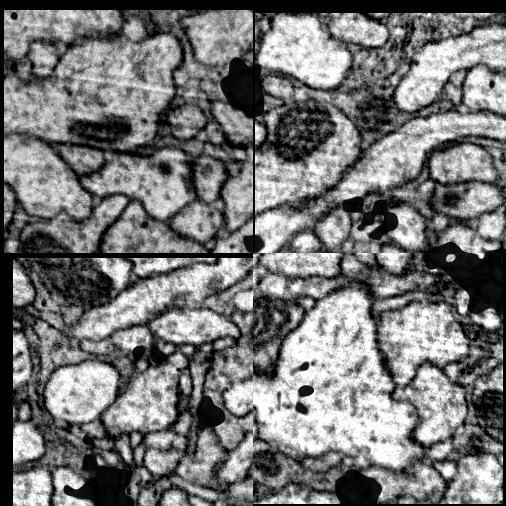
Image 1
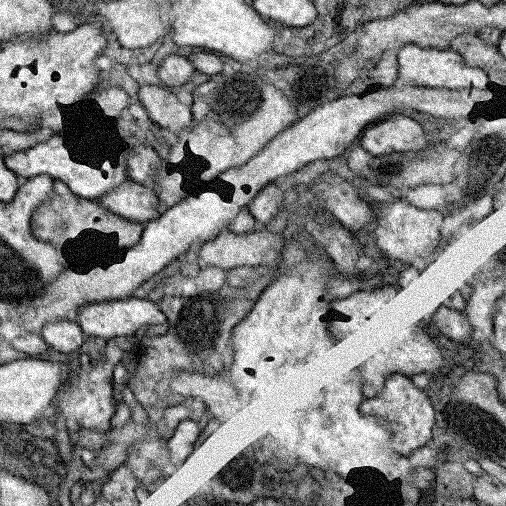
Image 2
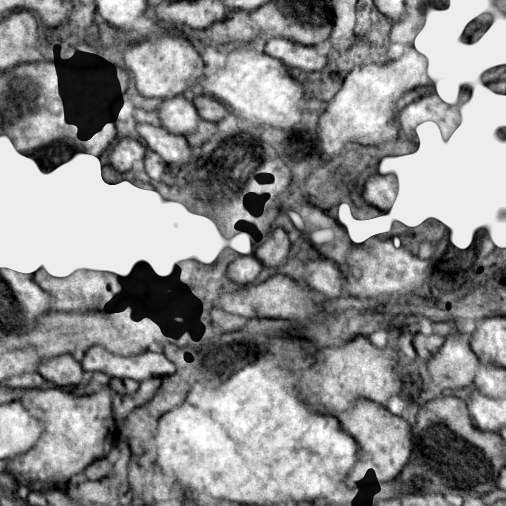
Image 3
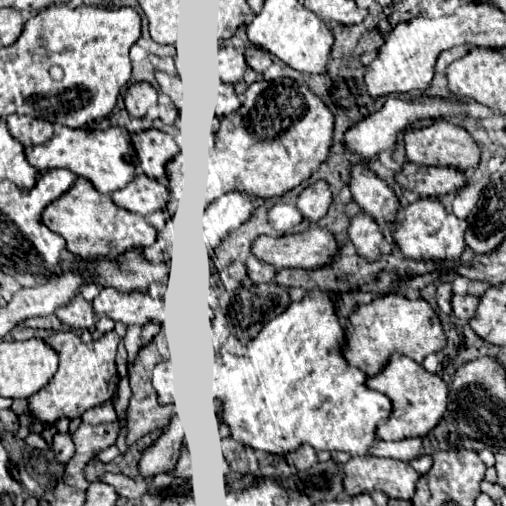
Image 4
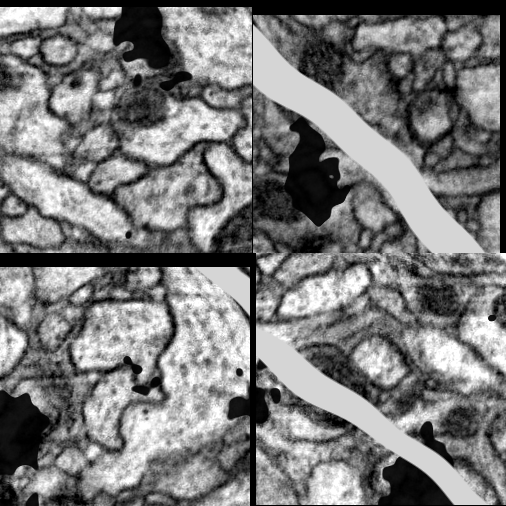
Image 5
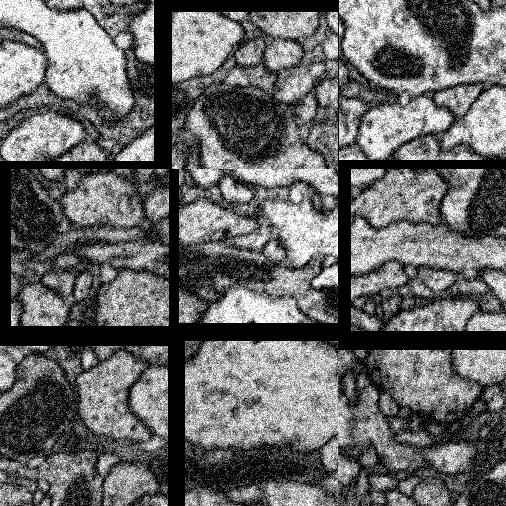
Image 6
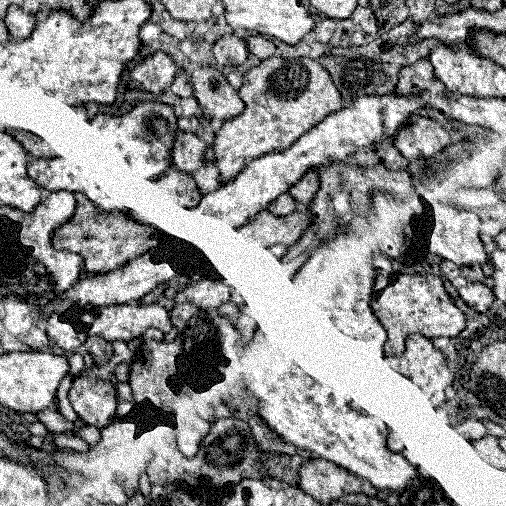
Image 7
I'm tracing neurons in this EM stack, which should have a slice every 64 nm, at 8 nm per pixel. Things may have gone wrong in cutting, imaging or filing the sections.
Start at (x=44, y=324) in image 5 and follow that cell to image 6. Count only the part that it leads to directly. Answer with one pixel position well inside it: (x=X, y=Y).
(x=62, y=283)

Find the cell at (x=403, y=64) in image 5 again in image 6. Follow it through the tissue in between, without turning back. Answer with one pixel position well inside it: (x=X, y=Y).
(x=413, y=363)

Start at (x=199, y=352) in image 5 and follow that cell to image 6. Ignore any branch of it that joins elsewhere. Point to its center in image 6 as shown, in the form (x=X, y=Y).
(x=259, y=380)

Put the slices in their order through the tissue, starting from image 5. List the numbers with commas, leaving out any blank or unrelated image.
5, 7, 2, 1, 4, 3, 6

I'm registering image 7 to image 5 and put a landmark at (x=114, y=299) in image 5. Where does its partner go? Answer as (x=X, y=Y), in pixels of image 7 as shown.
(x=423, y=273)

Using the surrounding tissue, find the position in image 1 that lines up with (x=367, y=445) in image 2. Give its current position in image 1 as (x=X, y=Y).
(x=398, y=432)

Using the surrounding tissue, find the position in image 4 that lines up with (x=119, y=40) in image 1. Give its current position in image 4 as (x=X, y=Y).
(x=84, y=12)

